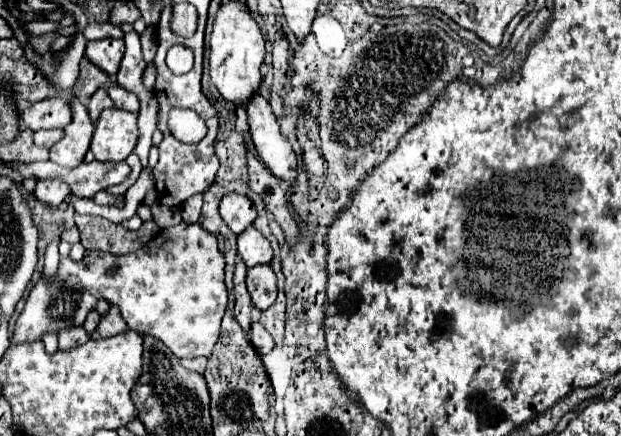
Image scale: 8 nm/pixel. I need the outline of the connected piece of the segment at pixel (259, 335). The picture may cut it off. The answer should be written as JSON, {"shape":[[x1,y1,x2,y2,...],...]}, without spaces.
{"shape":[[253,322,253,324,251,324,249,334,251,334,251,344,257,348,259,354,271,352,271,348,273,348,273,338,271,338,271,334,269,334,259,322]]}

